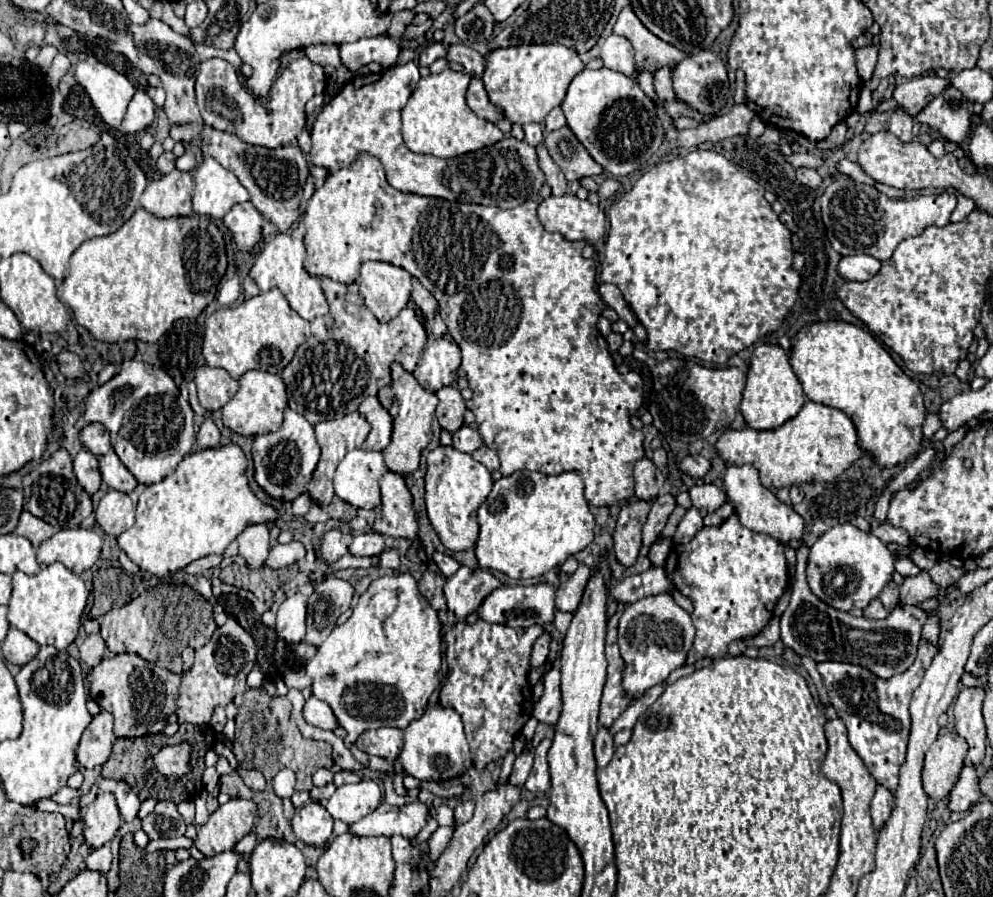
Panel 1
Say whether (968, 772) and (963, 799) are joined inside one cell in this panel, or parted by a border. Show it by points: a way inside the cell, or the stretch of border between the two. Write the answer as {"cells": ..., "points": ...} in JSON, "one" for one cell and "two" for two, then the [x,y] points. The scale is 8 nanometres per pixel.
{"cells":"one","points":[[967,787]]}

